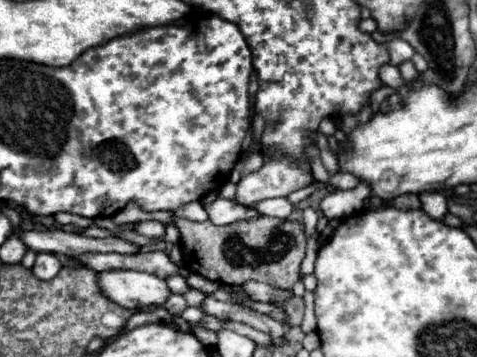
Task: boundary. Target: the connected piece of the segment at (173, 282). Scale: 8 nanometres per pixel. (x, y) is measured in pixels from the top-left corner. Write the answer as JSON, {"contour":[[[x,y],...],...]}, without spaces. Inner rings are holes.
{"contour":[[[170,275],[170,277],[166,277],[166,285],[170,287],[172,293],[184,293],[188,289],[186,279],[182,275]]]}

